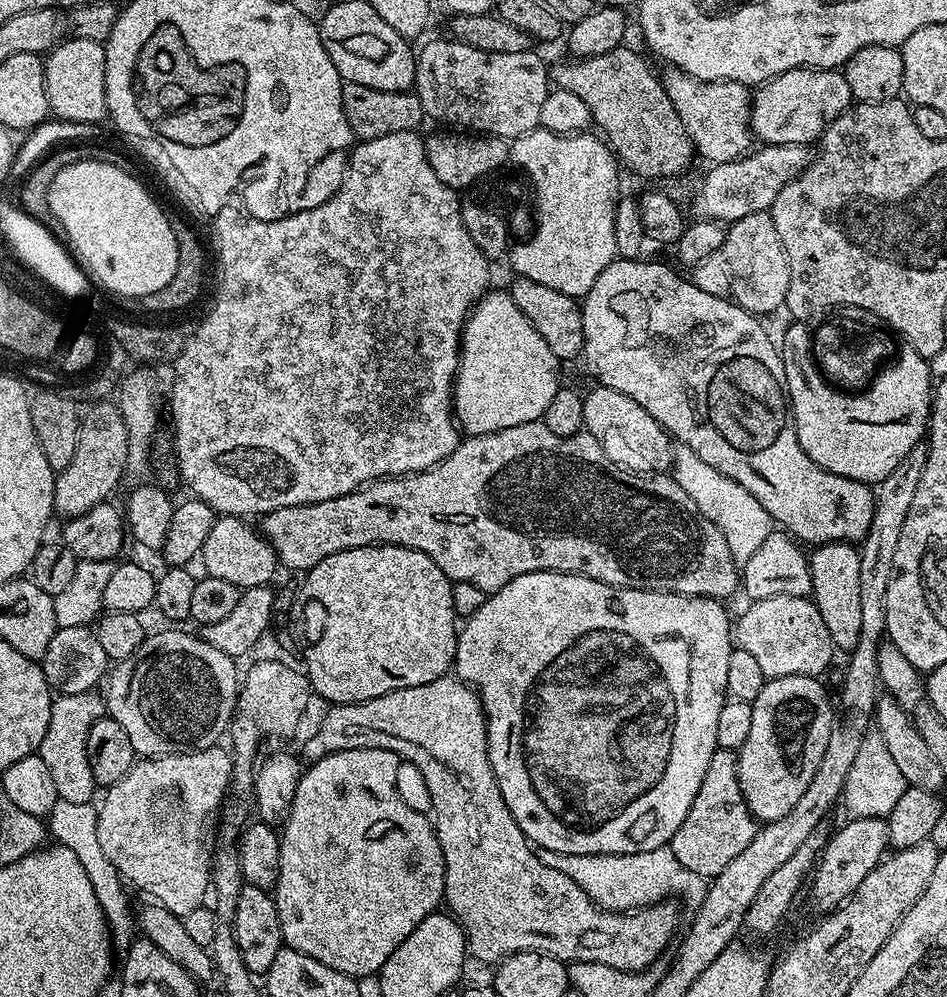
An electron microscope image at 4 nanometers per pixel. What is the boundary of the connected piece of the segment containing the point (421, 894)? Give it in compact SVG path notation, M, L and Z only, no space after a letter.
M359 748L358 750L342 750L332 752L321 760L313 760L303 769L298 790L294 794L294 804L290 806L290 818L282 826L279 833L280 853L278 854L278 882L274 889L274 899L278 918L282 926L284 944L298 950L298 954L306 954L314 958L314 962L322 962L322 966L330 966L330 970L338 970L353 978L360 976L375 977L380 968L410 938L410 933L422 918L441 907L444 898L444 859L442 846L436 837L436 830L431 819L428 820L416 808L411 808L404 801L400 788L396 785L396 771L402 767L402 761L395 752L378 750L377 748Z

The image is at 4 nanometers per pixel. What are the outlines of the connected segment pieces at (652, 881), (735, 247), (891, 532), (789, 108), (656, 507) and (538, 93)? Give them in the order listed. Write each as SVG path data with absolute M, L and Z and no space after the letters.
M665 846L658 850L642 850L638 854L558 854L554 850L539 849L538 855L540 860L546 866L550 866L554 870L562 870L562 874L566 874L566 878L574 878L574 882L578 882L578 886L582 886L582 890L586 890L586 894L594 902L598 902L601 908L606 908L610 912L628 912L638 908L647 908L649 904L658 904L667 901L669 898L676 898L672 896L681 896L686 903L691 906L698 906L704 901L704 895L708 893L708 884L705 877L694 874L694 870L686 870L686 866L682 866L682 862L678 862L678 858L674 858L671 847Z
M771 211L746 214L746 218L731 221L724 234L722 259L728 265L731 299L738 306L742 306L757 318L763 317L763 312L776 312L779 308L781 311L785 307L786 290L790 290L790 266L786 262L786 250L782 250L782 238L778 238Z
M923 443L916 444L914 450L887 475L886 479L880 481L874 492L876 498L874 518L871 519L871 528L864 537L859 551L862 623L859 640L870 640L872 646L880 646L887 631L885 626L886 589L894 573L894 553L898 550L899 535L902 534L902 525L914 500L922 470L925 468L927 453L928 449Z
M791 68L782 74L773 76L764 84L759 85L751 93L752 98L752 134L757 141L764 144L802 144L805 146L819 141L820 135L842 114L852 107L854 101L852 91L846 82L843 71L830 68Z
M538 419L534 422L522 422L522 426L510 426L506 430L494 430L490 434L478 434L477 436L468 436L461 439L459 446L437 468L431 468L425 472L412 472L409 476L390 476L383 480L374 480L371 484L366 484L363 488L359 488L358 491L346 494L342 498L330 498L326 502L314 502L313 504L303 504L302 506L286 506L273 512L267 512L259 521L258 528L264 539L268 540L270 546L276 551L276 559L283 567L285 564L288 568L307 570L318 566L318 562L322 562L322 558L330 558L330 554L338 554L342 550L354 550L371 544L393 544L399 548L413 548L422 554L426 554L438 566L438 570L442 570L442 574L448 576L449 580L453 582L474 582L474 586L478 586L478 590L482 590L486 594L496 592L502 586L506 586L506 582L514 582L514 578L531 572L569 572L579 576L589 576L598 582L606 582L615 588L649 588L655 592L677 592L683 596L709 596L711 600L719 600L721 602L727 601L727 596L732 596L735 592L738 592L742 584L742 576L738 571L736 559L730 554L730 546L726 546L726 538L722 538L722 530L718 530L718 526L714 526L714 522L710 522L701 514L698 506L694 506L694 498L690 498L690 494L686 494L686 490L682 490L682 486L678 486L675 478L668 474L637 474L629 472L627 468L622 468L610 458L606 458L606 450L602 450L600 443L587 430L576 432L573 436L559 436L550 430L546 430L543 419Z
M446 38L430 41L417 53L413 87L430 120L505 138L521 136L539 125L542 105L550 91L550 68L536 50L498 54Z

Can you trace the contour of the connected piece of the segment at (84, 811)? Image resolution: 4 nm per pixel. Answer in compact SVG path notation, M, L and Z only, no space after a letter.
M57 798L46 817L46 828L55 843L66 846L73 854L78 854L78 862L82 862L82 870L86 870L86 878L90 878L90 886L94 886L94 894L98 904L102 906L104 916L108 919L108 930L112 933L115 947L127 949L134 939L134 908L128 902L126 882L118 874L114 862L106 858L102 845L98 842L97 805L86 802L66 802Z

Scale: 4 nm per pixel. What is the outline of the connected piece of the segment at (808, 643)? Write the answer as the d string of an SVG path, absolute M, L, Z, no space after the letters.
M775 595L751 601L744 614L735 621L734 638L737 645L750 652L762 665L765 678L774 676L823 677L832 654L836 652L822 616L809 597Z

